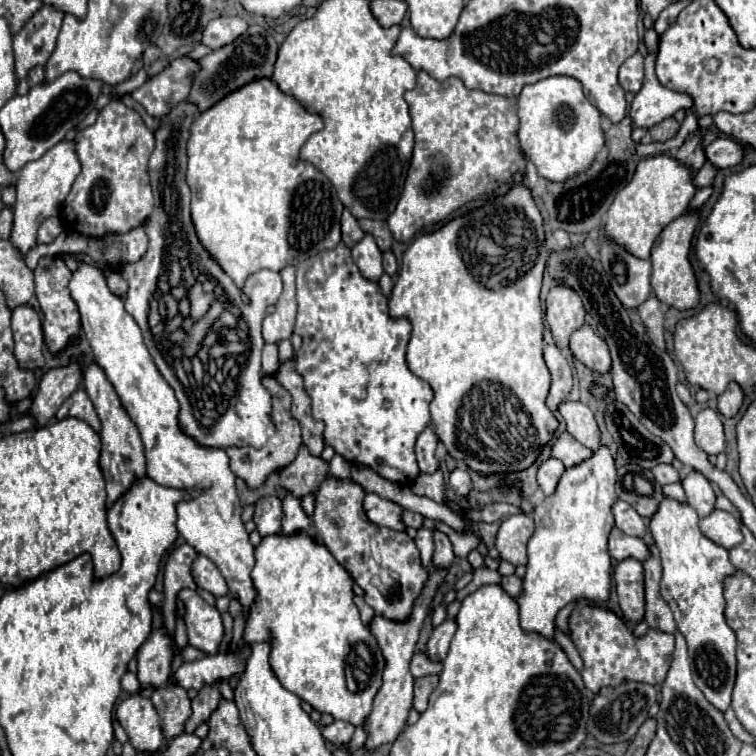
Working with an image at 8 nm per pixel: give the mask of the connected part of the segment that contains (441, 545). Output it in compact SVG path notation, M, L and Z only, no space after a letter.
M434 531L434 543L436 543L436 551L434 551L432 565L436 569L450 569L450 565L454 561L454 551L452 551L450 539L444 533Z

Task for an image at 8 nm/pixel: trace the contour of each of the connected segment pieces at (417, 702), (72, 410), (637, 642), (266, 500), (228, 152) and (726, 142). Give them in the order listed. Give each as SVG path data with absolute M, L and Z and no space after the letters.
M426 675L414 681L414 709L418 713L422 713L428 707L430 691L434 691L436 685L438 685L438 675Z
M76 389L60 407L60 411L56 411L56 415L50 419L50 423L56 423L58 419L68 419L68 417L76 417L82 419L84 423L88 423L96 433L100 431L100 419L96 415L96 409L92 405L92 401L88 399L84 389Z
M586 601L576 603L568 623L572 631L570 639L584 661L582 679L588 691L598 693L602 687L616 687L624 679L650 685L660 685L664 681L674 651L674 635L648 631L648 635L644 637L634 637L620 617L616 617L608 609L592 607Z
M262 497L256 503L254 523L262 537L274 535L280 531L282 521L282 499L280 497Z
M270 79L244 85L194 119L186 143L192 223L202 247L238 287L244 287L248 275L260 269L282 271L340 243L340 215L344 207L332 183L310 163L298 161L300 147L322 127L324 123L318 115L308 113L296 99L284 95Z
M730 137L714 139L704 151L706 151L706 161L712 163L716 169L726 169L742 161L742 147Z

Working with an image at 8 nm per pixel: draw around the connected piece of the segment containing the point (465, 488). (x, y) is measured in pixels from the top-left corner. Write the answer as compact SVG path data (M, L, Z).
M454 469L450 473L450 487L454 489L456 495L466 497L470 493L470 477L468 477L468 471L466 469Z

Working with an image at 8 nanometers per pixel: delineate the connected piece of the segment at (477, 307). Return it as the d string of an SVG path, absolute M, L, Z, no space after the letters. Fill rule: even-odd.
M516 175L508 195L494 197L486 207L414 239L404 253L390 293L390 317L404 317L412 323L412 337L406 351L408 369L434 391L430 403L434 431L450 457L480 475L528 469L558 429L558 419L546 407L550 373L542 357L544 321L540 285L548 255L542 215L530 189Z

